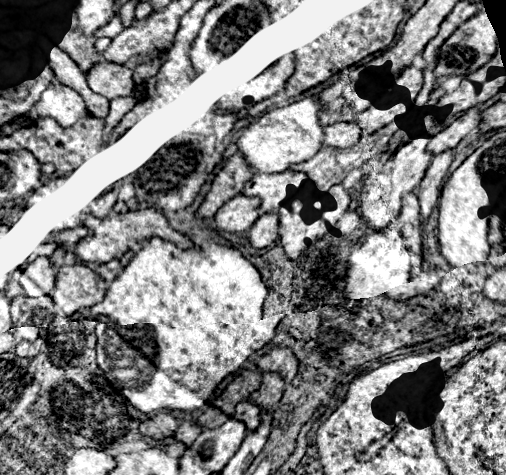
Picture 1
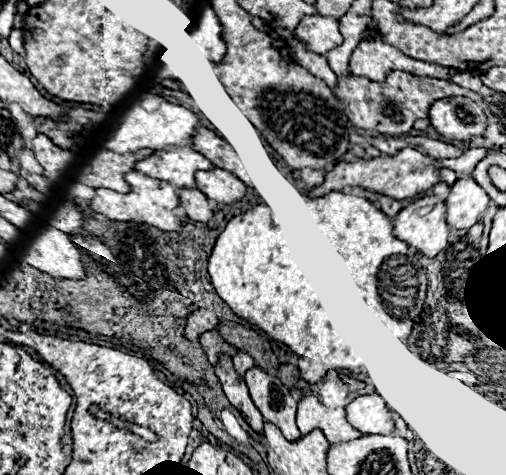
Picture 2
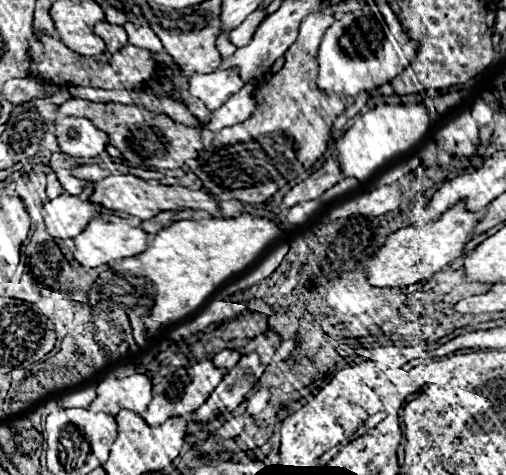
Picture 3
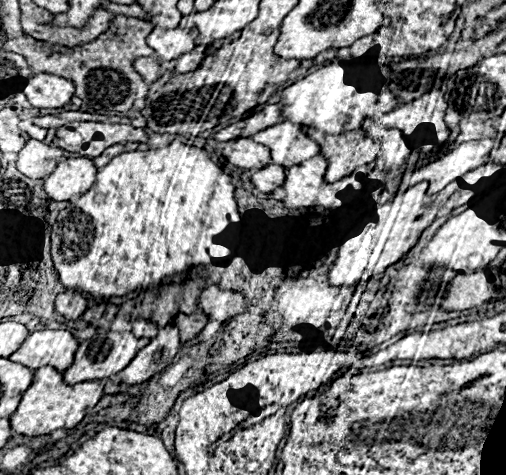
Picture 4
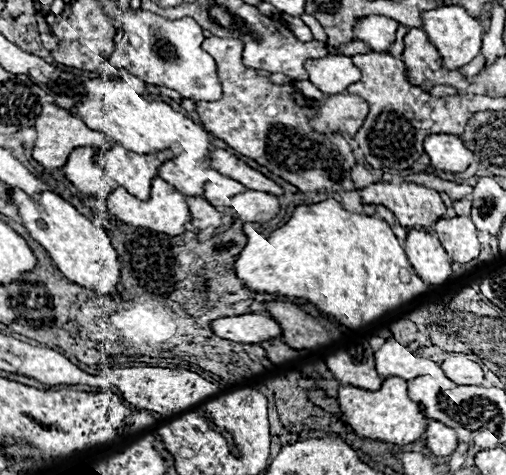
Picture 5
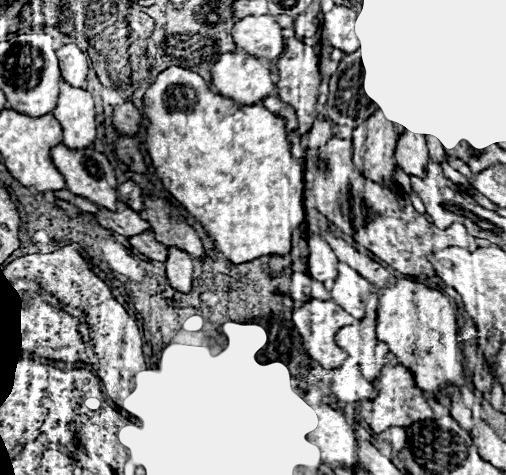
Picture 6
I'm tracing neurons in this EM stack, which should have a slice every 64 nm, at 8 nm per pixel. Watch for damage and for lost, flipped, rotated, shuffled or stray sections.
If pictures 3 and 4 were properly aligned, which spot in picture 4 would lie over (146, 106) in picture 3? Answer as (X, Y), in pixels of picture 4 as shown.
(107, 58)

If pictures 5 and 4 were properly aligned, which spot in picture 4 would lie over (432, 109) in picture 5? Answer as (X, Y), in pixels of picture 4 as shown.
(69, 54)

